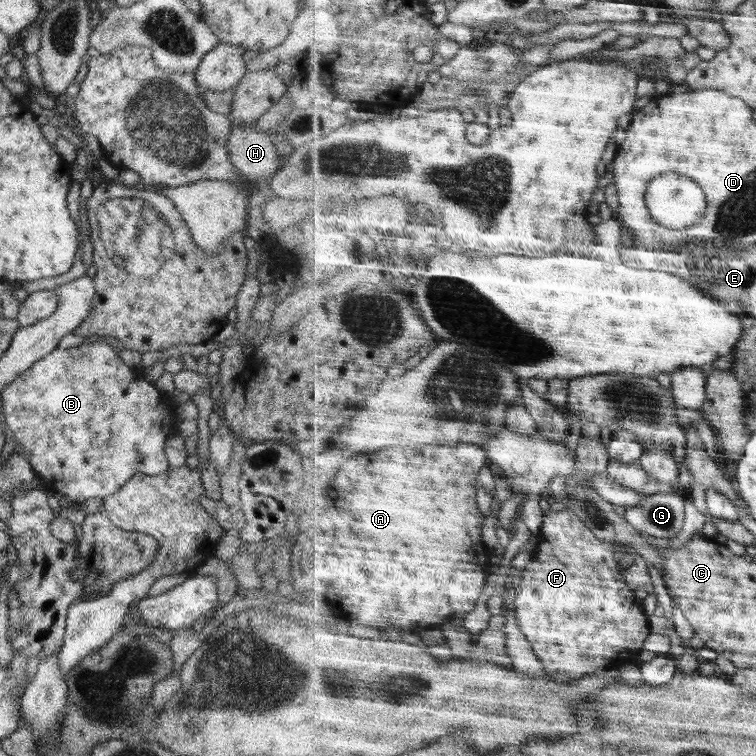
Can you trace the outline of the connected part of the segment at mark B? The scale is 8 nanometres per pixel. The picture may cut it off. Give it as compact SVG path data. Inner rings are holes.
M91 341L77 349L54 349L44 358L31 364L18 377L14 377L14 381L6 385L4 390L2 390L1 400L6 424L14 432L16 444L20 443L21 445L21 450L18 453L28 459L28 463L32 465L32 469L36 471L36 475L46 484L50 492L61 492L63 495L69 496L70 500L74 502L86 503L93 498L102 499L106 498L106 496L112 496L134 474L141 473L149 476L159 476L168 473L168 470L170 470L168 458L164 451L164 444L166 444L166 440L170 436L178 432L179 425L176 421L178 404L175 403L171 395L159 391L153 383L146 381L138 374L137 369L128 367L120 359L118 353L113 350L112 346L109 346L104 341Z

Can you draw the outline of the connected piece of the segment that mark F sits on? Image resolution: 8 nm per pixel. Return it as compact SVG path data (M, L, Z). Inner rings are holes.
M567 508L562 511L547 510L544 514L544 522L542 522L542 532L539 536L538 547L536 553L532 558L532 561L527 565L526 569L522 571L524 579L522 579L522 588L517 596L517 615L518 623L520 623L520 629L524 631L524 634L530 639L536 654L542 658L544 666L548 668L550 676L554 680L560 680L560 682L572 682L572 680L578 680L578 678L584 678L584 676L590 676L590 674L596 674L598 670L604 670L604 668L620 668L624 666L626 662L630 663L632 656L637 656L644 650L644 645L648 637L652 634L650 630L650 622L648 621L648 615L643 608L643 602L636 597L635 590L630 588L624 578L624 571L618 560L623 557L623 553L633 554L631 548L625 548L625 543L606 542L602 540L600 536L596 536L592 529L578 514L574 508Z

